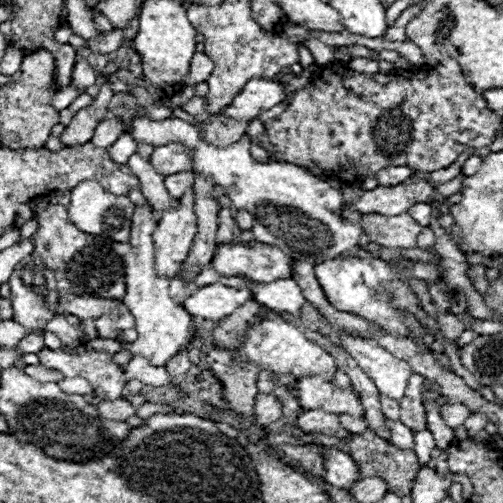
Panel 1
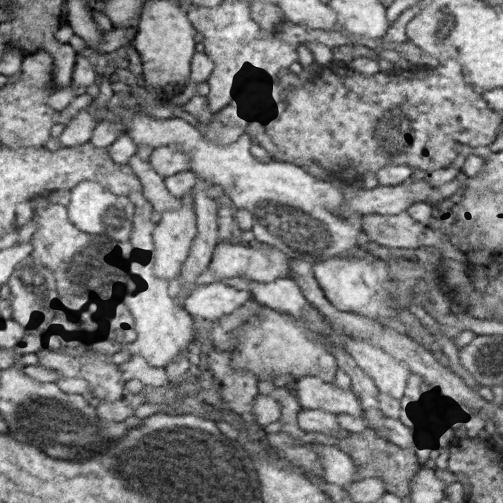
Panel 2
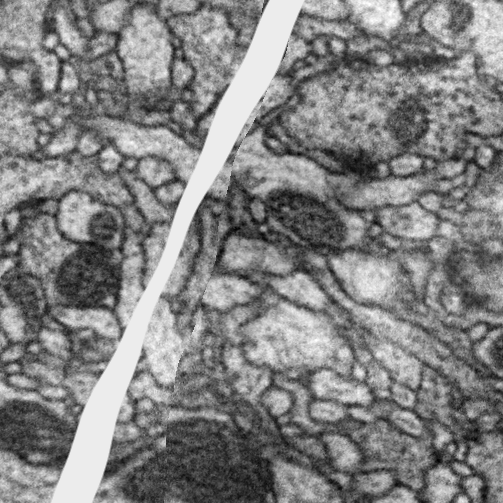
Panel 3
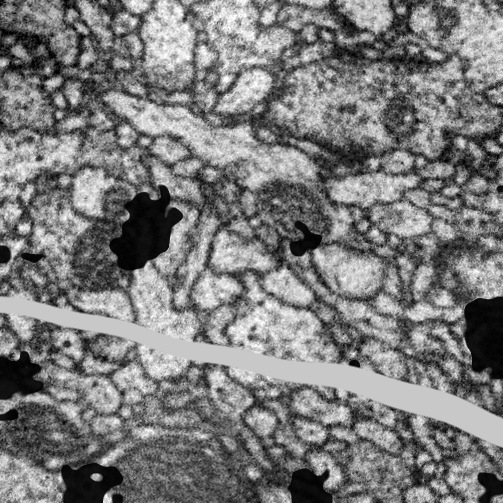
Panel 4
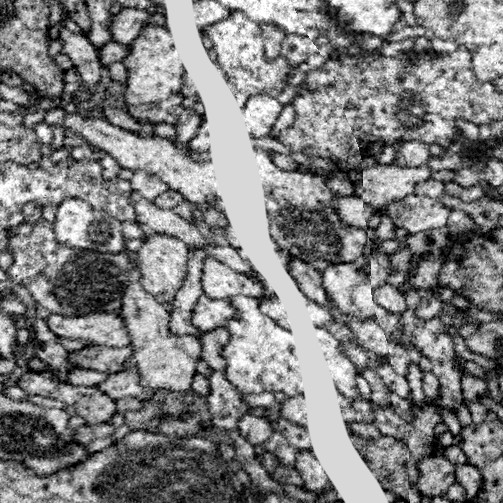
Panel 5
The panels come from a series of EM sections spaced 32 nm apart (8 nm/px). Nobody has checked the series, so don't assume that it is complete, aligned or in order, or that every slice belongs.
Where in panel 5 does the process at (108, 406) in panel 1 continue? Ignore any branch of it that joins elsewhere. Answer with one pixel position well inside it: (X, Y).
(85, 434)

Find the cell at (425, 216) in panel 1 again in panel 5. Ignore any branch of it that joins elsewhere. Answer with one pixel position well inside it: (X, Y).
(433, 189)

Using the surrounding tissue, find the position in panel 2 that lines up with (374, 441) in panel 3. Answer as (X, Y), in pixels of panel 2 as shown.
(362, 450)

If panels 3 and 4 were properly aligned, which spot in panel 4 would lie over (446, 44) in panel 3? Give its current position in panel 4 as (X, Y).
(432, 46)

